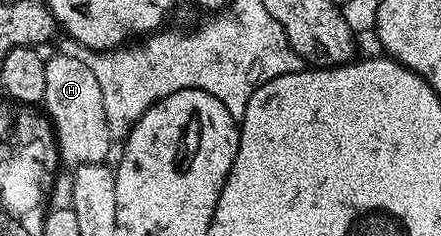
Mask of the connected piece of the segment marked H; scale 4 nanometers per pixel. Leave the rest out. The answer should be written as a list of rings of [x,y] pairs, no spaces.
[[[55,52],[54,58],[46,61],[46,99],[44,102],[45,112],[48,114],[54,132],[58,138],[58,151],[63,162],[70,167],[80,165],[100,165],[107,160],[112,142],[108,135],[108,123],[104,119],[104,103],[100,99],[99,84],[84,64],[77,59],[68,58],[67,55]]]

